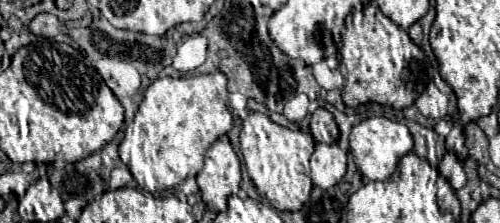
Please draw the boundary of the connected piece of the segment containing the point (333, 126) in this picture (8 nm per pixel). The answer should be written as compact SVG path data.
M317 109L311 115L311 135L319 143L337 143L339 127L327 109Z

